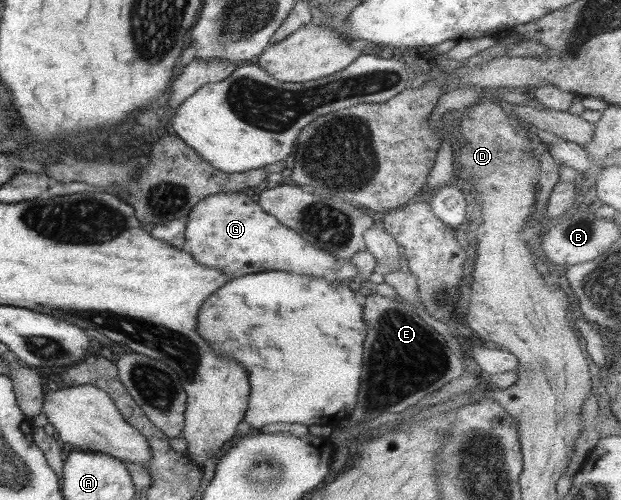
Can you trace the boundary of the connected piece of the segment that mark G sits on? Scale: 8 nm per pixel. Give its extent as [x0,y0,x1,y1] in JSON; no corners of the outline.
[183,193,342,282]

